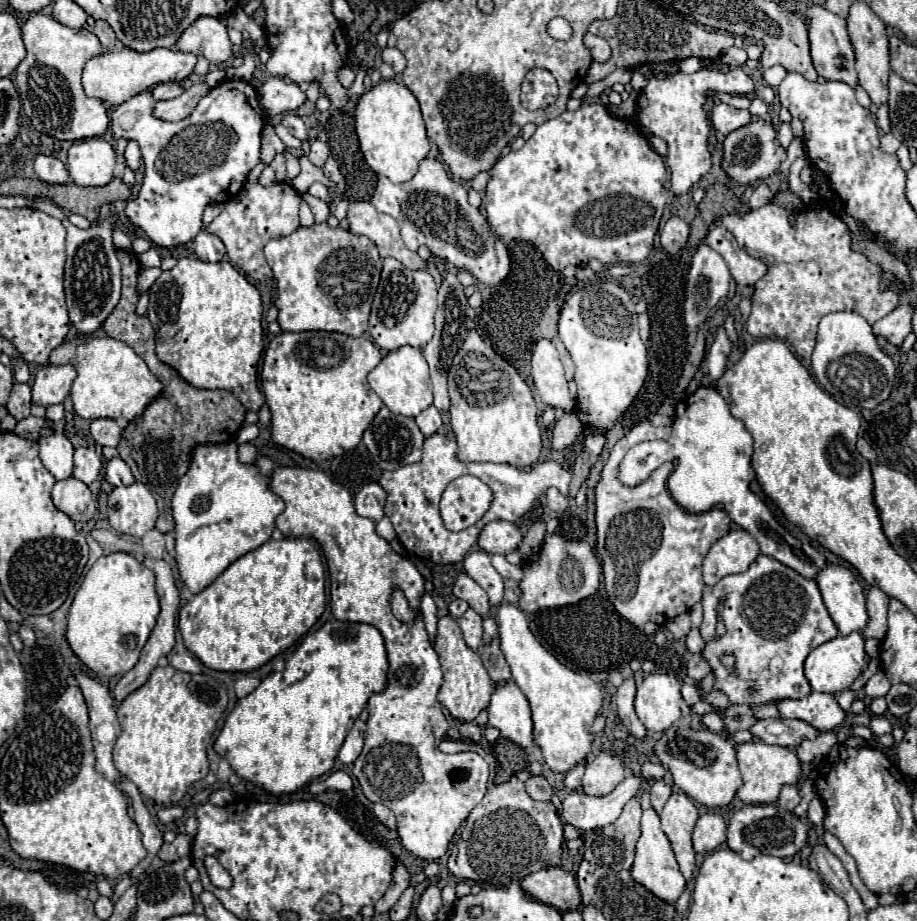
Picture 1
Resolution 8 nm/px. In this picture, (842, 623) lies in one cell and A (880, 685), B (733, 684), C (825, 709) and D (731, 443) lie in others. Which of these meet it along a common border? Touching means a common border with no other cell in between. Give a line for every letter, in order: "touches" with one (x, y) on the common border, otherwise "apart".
A: apart
B: touches (826, 606)
C: apart
D: touches (818, 571)

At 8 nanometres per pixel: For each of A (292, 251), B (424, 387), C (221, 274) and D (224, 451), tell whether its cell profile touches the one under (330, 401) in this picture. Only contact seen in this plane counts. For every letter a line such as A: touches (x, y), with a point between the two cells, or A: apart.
A: touches (326, 331)
B: touches (370, 385)
C: touches (261, 390)
D: apart

